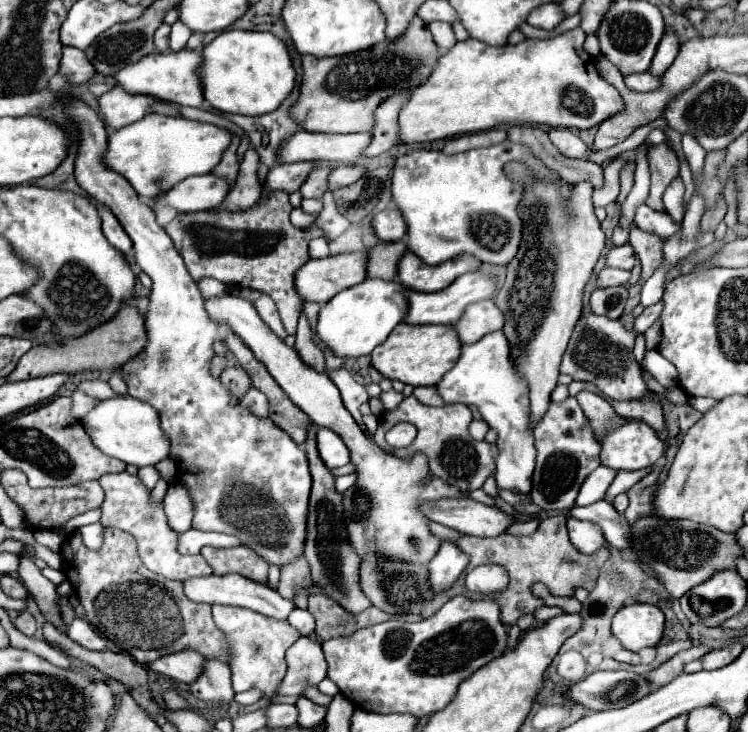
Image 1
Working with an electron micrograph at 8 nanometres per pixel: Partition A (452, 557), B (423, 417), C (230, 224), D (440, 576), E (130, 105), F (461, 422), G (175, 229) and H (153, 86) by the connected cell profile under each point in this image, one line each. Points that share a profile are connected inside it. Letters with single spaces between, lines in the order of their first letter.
A D
B F
C G
E
H

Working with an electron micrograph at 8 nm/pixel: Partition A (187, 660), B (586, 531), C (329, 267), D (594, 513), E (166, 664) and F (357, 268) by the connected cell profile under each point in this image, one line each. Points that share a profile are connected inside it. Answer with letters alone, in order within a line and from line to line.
A E
B
C F
D

